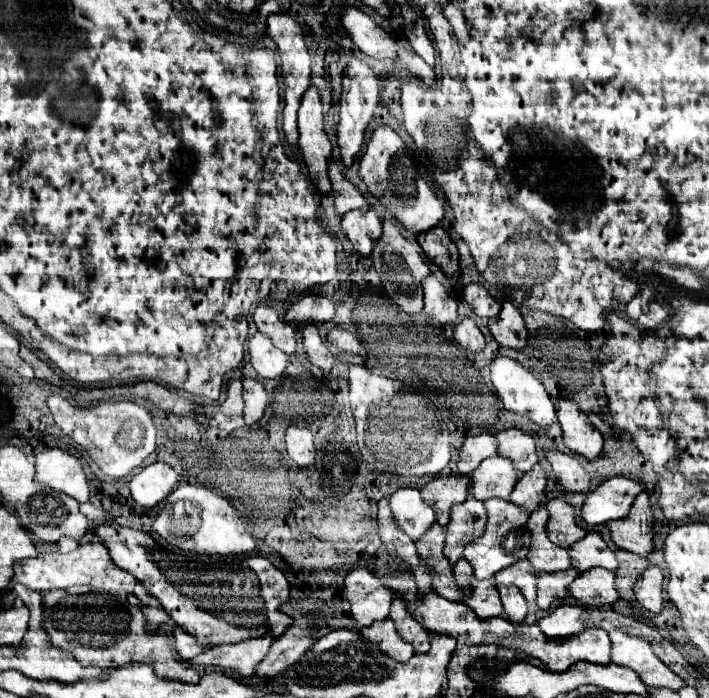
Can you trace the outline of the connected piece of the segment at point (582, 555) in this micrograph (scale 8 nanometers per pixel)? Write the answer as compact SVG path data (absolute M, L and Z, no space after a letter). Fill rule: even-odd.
M589 531L581 541L571 547L571 561L573 567L579 569L579 573L591 567L605 567L611 571L617 571L619 567L615 551L607 545L599 531Z

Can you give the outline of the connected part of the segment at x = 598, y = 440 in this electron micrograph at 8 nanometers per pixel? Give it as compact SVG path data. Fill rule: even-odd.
M557 399L557 419L563 429L565 445L571 451L587 459L595 459L601 453L603 435L593 427L587 413L583 413L571 399Z

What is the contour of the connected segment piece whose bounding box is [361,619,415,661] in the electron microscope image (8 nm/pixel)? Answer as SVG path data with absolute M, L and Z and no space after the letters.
M391 619L375 621L373 625L365 627L361 633L367 641L375 643L381 653L385 653L387 657L391 657L395 661L409 661L411 655L415 653L411 649L411 643L407 643L399 637L399 633L395 629L395 623Z

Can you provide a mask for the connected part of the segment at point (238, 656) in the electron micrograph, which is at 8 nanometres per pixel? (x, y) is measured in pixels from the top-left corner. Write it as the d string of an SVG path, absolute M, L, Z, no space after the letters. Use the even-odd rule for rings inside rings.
M269 627L263 637L253 637L249 641L231 643L231 645L209 647L205 653L191 659L191 663L233 669L241 677L253 677L259 661L263 661L263 657L267 657L273 643L275 643L275 637L271 635L271 627Z

